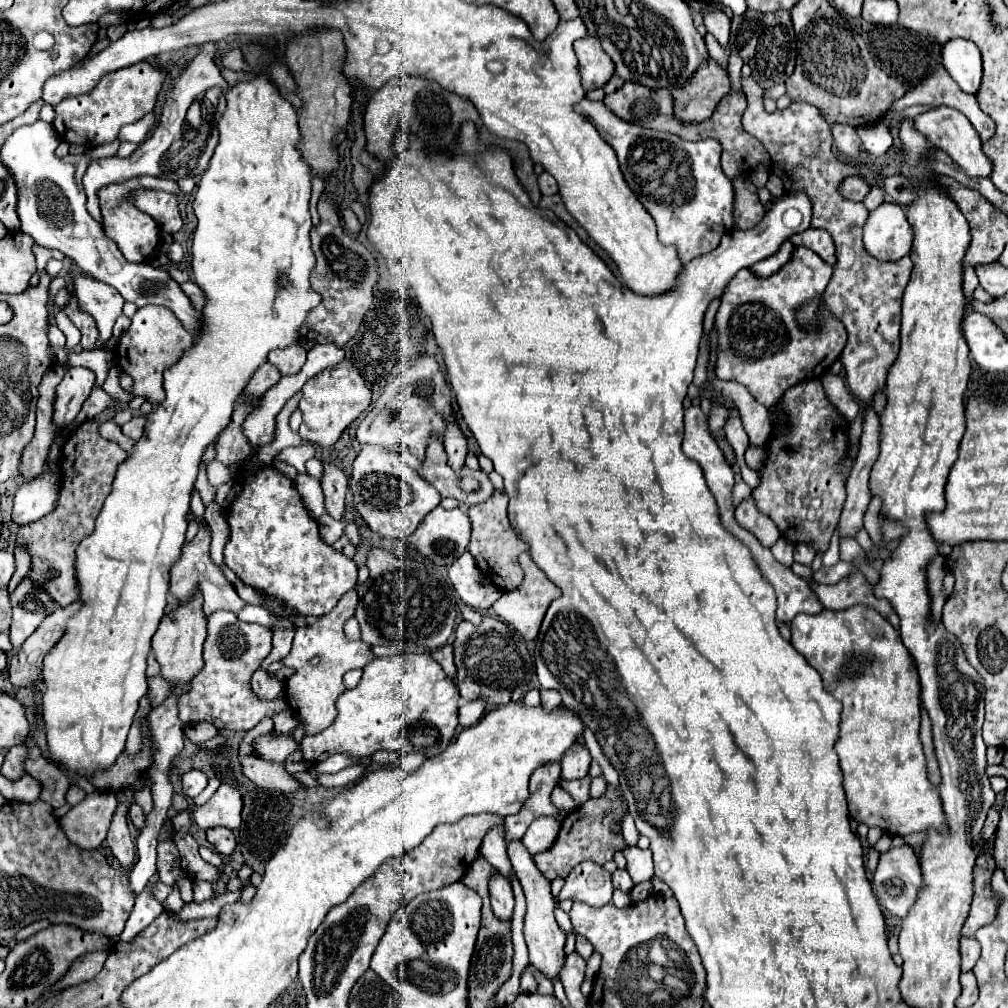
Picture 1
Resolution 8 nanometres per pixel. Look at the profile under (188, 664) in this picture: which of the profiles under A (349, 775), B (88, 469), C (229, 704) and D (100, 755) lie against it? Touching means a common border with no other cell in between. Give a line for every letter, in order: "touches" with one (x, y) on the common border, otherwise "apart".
A: apart
B: apart
C: touches (202, 652)
D: touches (155, 633)

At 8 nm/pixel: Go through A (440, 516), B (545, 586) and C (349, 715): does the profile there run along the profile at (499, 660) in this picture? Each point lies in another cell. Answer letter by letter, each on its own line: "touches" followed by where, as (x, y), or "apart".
A: apart
B: touches (512, 627)
C: touches (457, 690)

